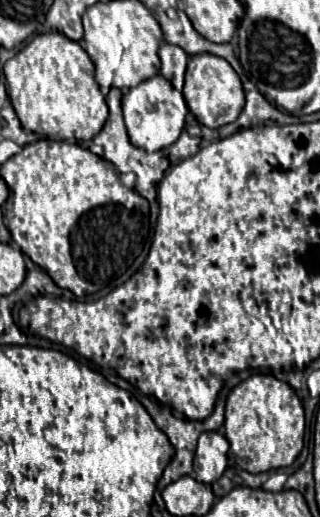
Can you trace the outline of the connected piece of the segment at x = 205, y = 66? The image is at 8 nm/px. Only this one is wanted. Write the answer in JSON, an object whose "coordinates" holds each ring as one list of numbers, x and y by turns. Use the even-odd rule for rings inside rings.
{"coordinates":[[196,54,188,58,186,84,182,90,190,112,206,128,220,128,234,122,244,108,244,90,234,68,220,56,214,54]]}

